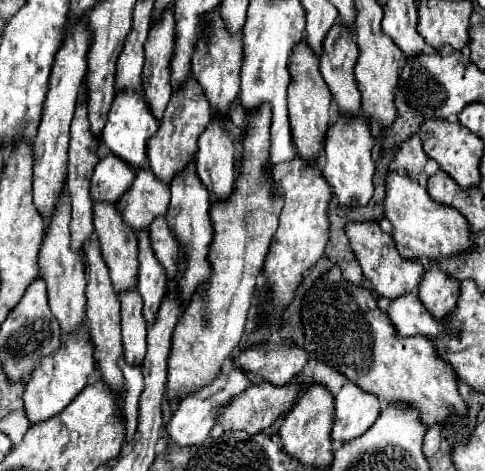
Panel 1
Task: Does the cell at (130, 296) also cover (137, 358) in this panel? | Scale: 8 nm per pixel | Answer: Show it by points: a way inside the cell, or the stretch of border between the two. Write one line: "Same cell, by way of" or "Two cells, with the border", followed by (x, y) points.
Same cell, by way of (127, 321), (138, 357)

